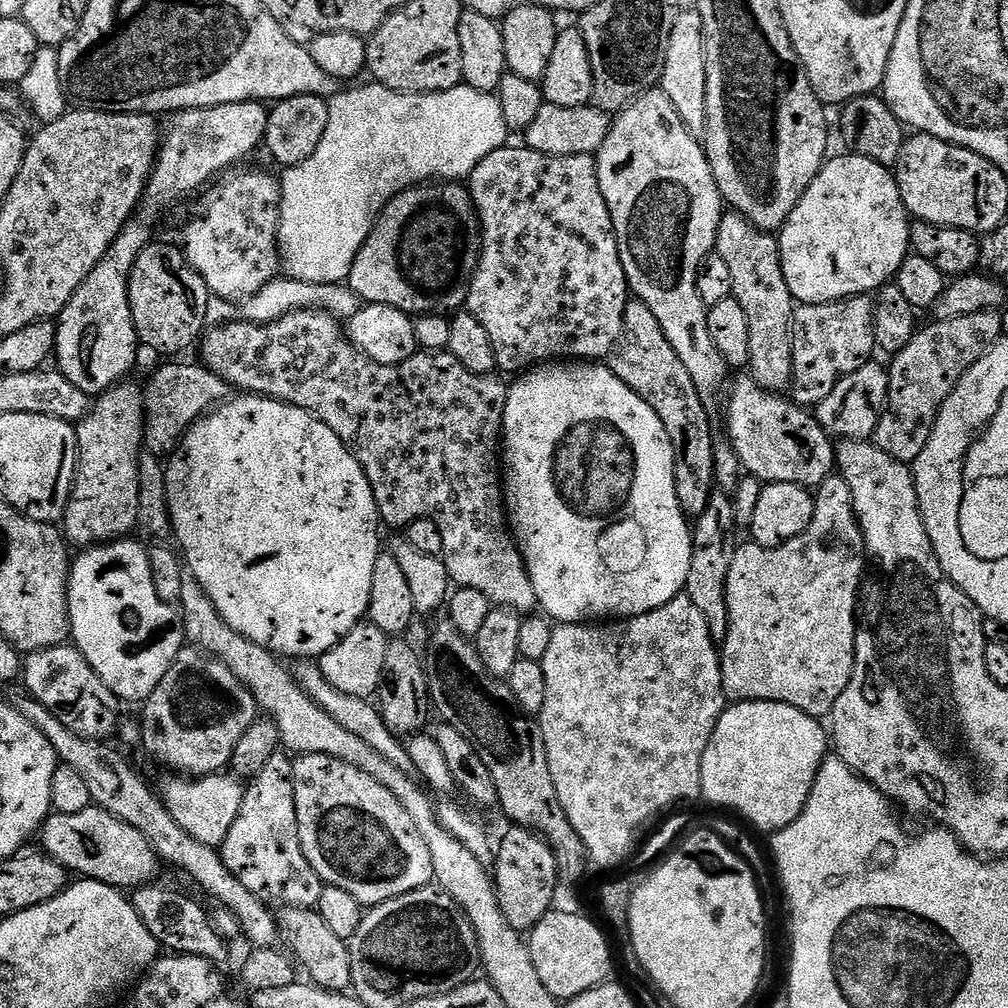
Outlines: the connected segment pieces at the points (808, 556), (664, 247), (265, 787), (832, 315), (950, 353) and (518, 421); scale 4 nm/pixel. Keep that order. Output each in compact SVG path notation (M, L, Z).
M839 474L827 476L822 487L815 493L814 499L816 501L814 518L808 529L802 534L798 534L798 538L794 538L777 548L763 548L761 544L755 542L741 543L737 547L730 566L728 585L724 595L724 603L728 605L728 633L724 635L722 641L720 669L722 670L724 694L729 701L765 700L766 702L782 702L786 706L794 706L798 710L802 710L808 716L824 718L831 713L832 707L846 690L846 686L856 669L858 597L861 595L862 585L866 580L866 553L864 551L864 535L860 529L860 523L856 520L856 511L852 505L850 486L844 481L843 476Z
M653 90L643 92L611 121L595 158L602 198L606 198L610 218L614 222L618 250L631 295L642 301L654 318L658 318L662 334L666 334L670 346L674 346L678 358L682 358L686 370L696 381L696 389L704 405L721 403L728 386L726 380L720 380L726 365L722 354L718 354L718 346L714 346L714 338L710 338L708 308L698 294L696 275L700 263L716 247L720 219L726 215L726 201L716 185L703 143L684 125L682 118L678 118L678 110L674 110L670 98L666 98L662 91Z
M277 750L270 762L266 762L266 766L262 766L262 770L251 777L244 794L242 810L238 810L238 818L234 818L230 834L226 834L218 849L226 869L267 905L280 904L281 909L316 910L319 909L322 890L326 885L310 866L306 854L302 854L292 765L289 753Z
M867 295L863 296L850 296L846 300L831 300L828 304L800 304L792 313L792 370L794 373L794 379L792 381L792 387L790 389L790 396L797 405L800 406L815 406L824 401L830 394L830 390L836 388L836 383L840 381L843 376L849 376L854 374L862 367L863 364L869 363L873 359L872 351L877 351L877 344L875 338L875 330L873 328L873 315L874 304Z
M986 311L974 314L966 314L950 318L949 320L937 319L934 324L928 324L917 331L916 336L905 349L893 355L888 373L888 403L885 404L880 414L880 421L876 423L874 443L882 449L890 458L900 460L906 465L911 465L922 454L926 442L930 438L932 428L936 424L936 415L946 402L946 398L952 395L953 388L964 377L969 366L976 360L981 360L989 348L1001 339L1004 324L1000 321L999 311Z
M544 362L539 366L527 369L520 378L521 380L516 385L513 383L509 387L506 410L504 411L504 426L502 429L502 500L506 505L507 523L510 525L516 547L520 549L520 554L524 557L524 565L528 568L530 582L534 586L536 602L542 609L543 615L560 624L586 624L589 622L604 622L609 618L641 616L650 610L658 610L662 606L666 606L666 602L670 602L675 596L681 595L688 587L693 529L690 527L689 517L686 515L684 507L680 505L680 499L678 498L678 490L676 489L676 457L678 453L676 447L672 444L666 426L662 426L662 418L658 418L658 414L654 414L651 406L633 388L626 386L626 382L622 382L622 378L618 378L612 373L611 368L604 362Z

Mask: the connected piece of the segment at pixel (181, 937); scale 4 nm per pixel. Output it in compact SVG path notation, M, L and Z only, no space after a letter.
M155 883L148 884L135 889L130 896L130 903L138 918L142 920L146 930L150 930L157 945L172 954L200 956L203 960L213 962L226 959L229 945L213 930L209 913L203 912L194 901L158 887Z

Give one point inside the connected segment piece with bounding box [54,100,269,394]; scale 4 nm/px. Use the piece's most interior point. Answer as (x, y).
(95, 343)

